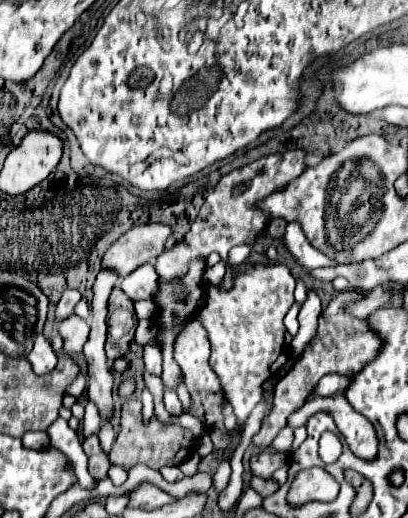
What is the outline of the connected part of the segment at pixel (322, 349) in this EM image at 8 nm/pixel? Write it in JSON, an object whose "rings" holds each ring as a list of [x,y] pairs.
{"rings":[[[343,292],[337,298],[331,300],[331,304],[323,310],[321,318],[319,318],[319,330],[317,336],[307,344],[303,356],[295,362],[295,366],[277,382],[275,386],[275,406],[273,412],[269,414],[269,418],[265,418],[261,422],[261,430],[253,436],[253,444],[259,448],[267,448],[271,446],[273,438],[279,434],[281,428],[285,428],[287,424],[287,416],[301,408],[311,392],[311,388],[325,376],[331,372],[337,374],[347,374],[353,376],[355,372],[359,372],[365,364],[369,364],[369,360],[373,360],[379,354],[381,348],[381,340],[377,338],[377,334],[373,334],[367,326],[367,320],[357,320],[353,318],[345,306],[353,300],[359,300],[363,294],[359,292]]]}

